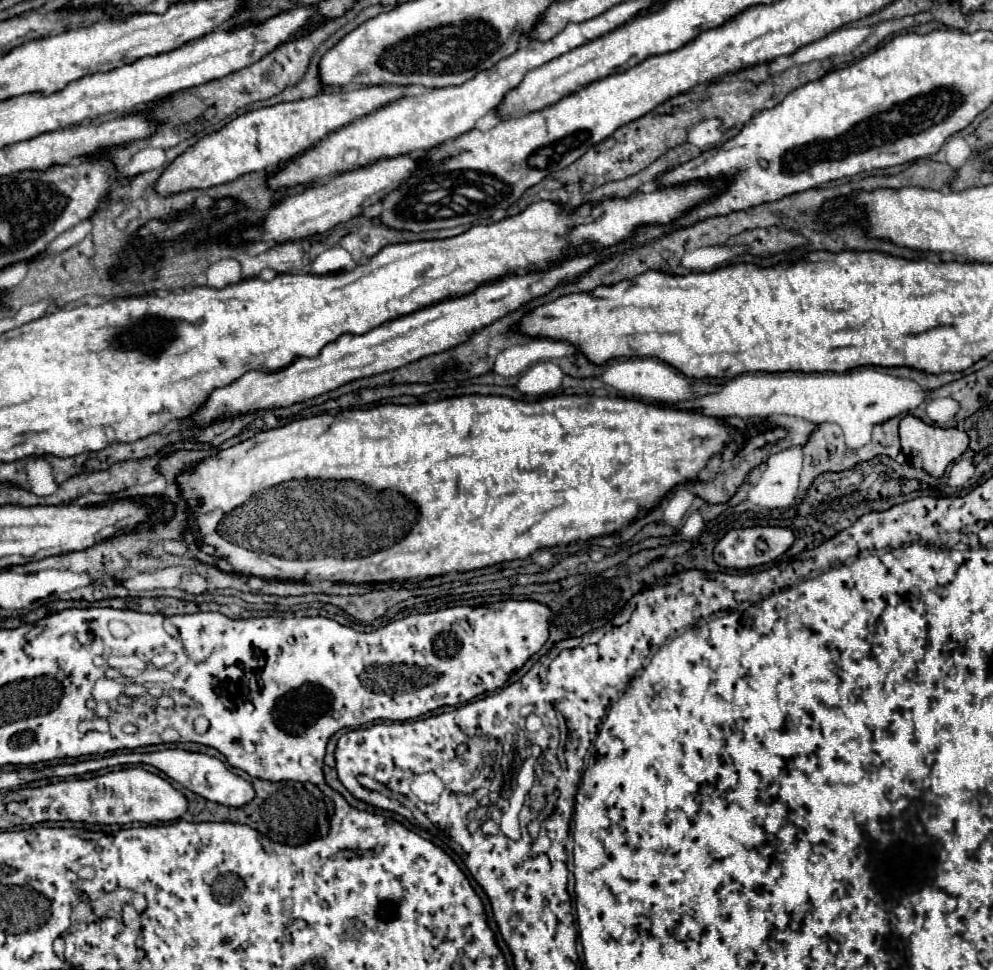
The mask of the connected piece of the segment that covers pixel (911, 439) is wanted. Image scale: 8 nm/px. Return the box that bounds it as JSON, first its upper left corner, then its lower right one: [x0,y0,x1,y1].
[900,413,968,477]

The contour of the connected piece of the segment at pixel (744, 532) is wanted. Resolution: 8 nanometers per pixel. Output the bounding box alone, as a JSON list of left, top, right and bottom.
[714,527,794,569]

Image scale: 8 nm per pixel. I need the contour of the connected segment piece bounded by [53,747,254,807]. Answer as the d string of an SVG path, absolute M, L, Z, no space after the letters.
M176 747L176 749L162 749L162 751L154 751L154 753L114 753L114 755L88 759L75 764L61 764L54 767L53 775L66 778L116 767L116 765L138 765L138 763L152 765L158 771L166 773L170 779L178 781L182 787L190 789L192 793L196 793L196 795L200 795L200 797L204 797L208 801L226 805L226 807L242 807L242 805L246 805L246 803L250 803L254 799L252 785L246 779L242 779L236 773L232 773L230 769L226 769L226 765L218 757L210 757L206 753L196 753L196 751L186 751L186 749L180 749L180 747Z

